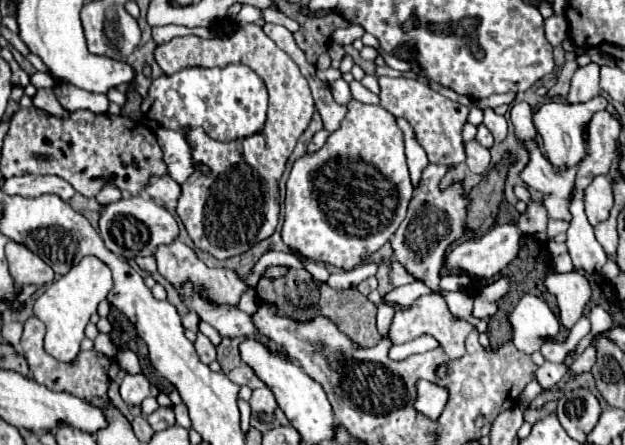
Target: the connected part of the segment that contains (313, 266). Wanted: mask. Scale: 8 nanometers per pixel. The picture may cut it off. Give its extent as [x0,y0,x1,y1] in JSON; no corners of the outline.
[290,248,329,282]

